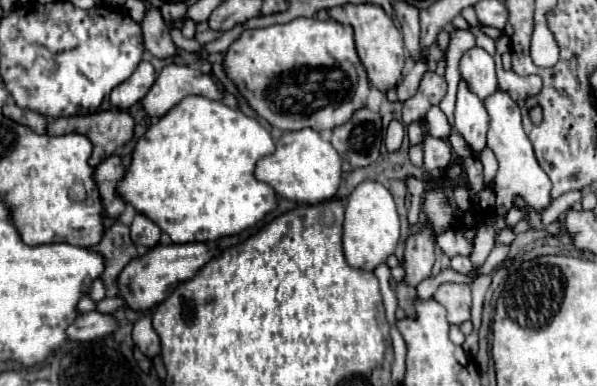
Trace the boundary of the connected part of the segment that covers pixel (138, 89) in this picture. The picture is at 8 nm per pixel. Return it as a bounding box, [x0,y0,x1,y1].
[111,61,155,109]

